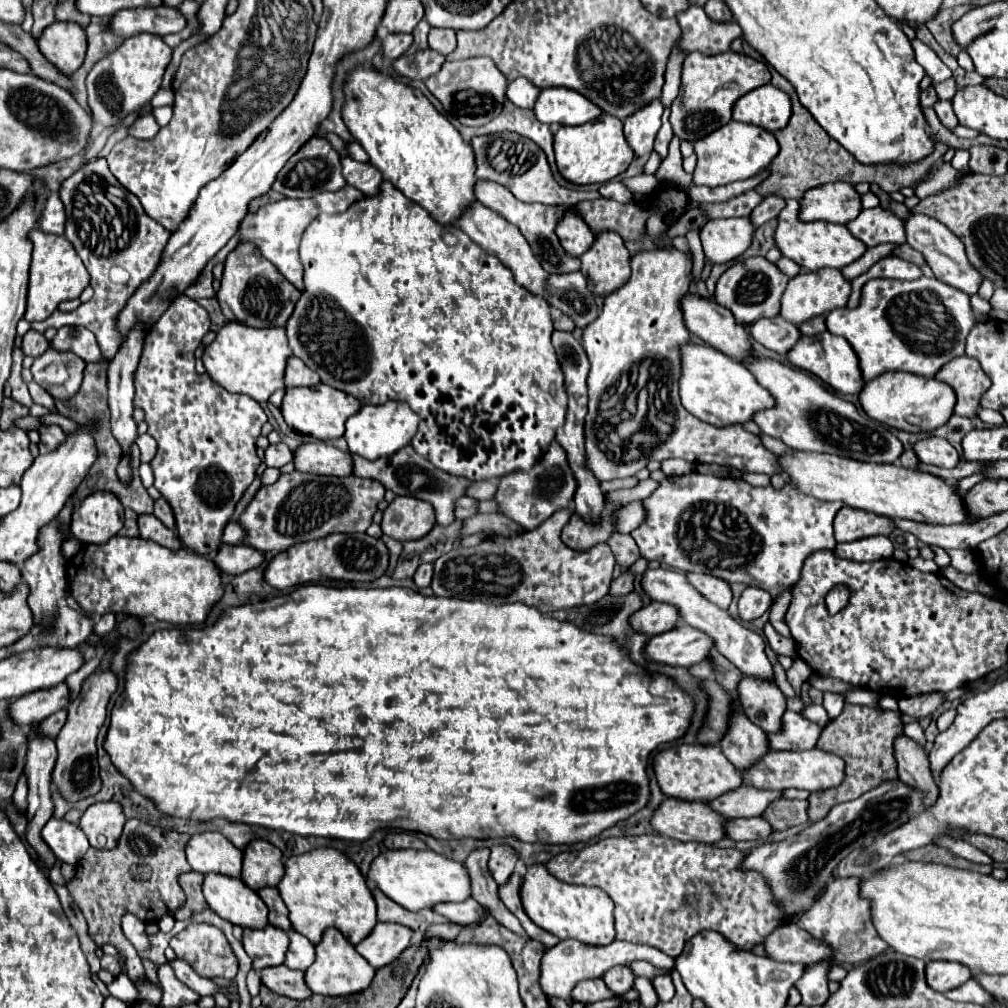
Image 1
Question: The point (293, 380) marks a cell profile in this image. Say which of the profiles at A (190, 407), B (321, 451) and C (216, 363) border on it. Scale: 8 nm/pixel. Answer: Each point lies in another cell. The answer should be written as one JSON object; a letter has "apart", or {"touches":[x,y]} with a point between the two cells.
{"A":"apart","B":"apart","C":{"touches":[284,372]}}

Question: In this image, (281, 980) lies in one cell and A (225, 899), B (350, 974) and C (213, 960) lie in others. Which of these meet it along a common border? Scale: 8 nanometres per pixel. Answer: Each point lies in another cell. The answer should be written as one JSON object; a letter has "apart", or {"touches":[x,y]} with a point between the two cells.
{"A":"apart","B":{"touches":[306,984]},"C":"apart"}

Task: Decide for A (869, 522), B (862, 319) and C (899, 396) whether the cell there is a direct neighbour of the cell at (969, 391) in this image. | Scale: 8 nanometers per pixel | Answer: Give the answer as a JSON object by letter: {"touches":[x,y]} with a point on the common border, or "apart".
{"A":"apart","B":{"touches":[946,363]},"C":{"touches":[952,389]}}

